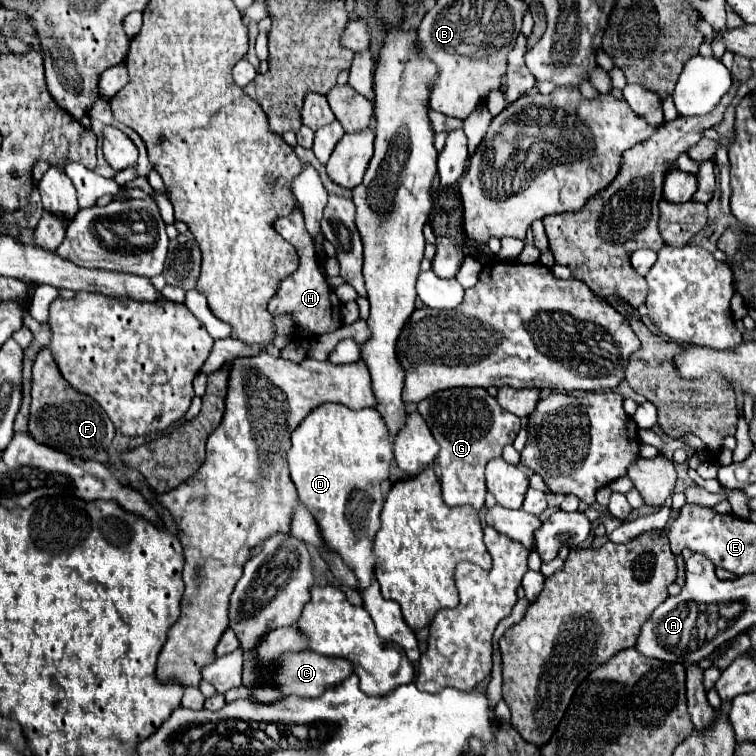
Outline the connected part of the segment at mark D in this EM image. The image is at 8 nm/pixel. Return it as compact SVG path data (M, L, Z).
M325 403L319 405L315 411L303 419L303 423L291 435L293 447L287 455L289 475L299 491L299 501L311 511L313 519L319 523L319 531L323 531L323 541L335 551L343 555L347 567L353 567L355 577L359 577L359 587L367 587L371 583L373 569L375 569L375 551L373 541L375 533L381 527L381 507L383 507L383 491L381 483L389 477L389 465L393 459L393 443L391 435L387 435L387 425L383 417L371 409L349 409L339 403Z

